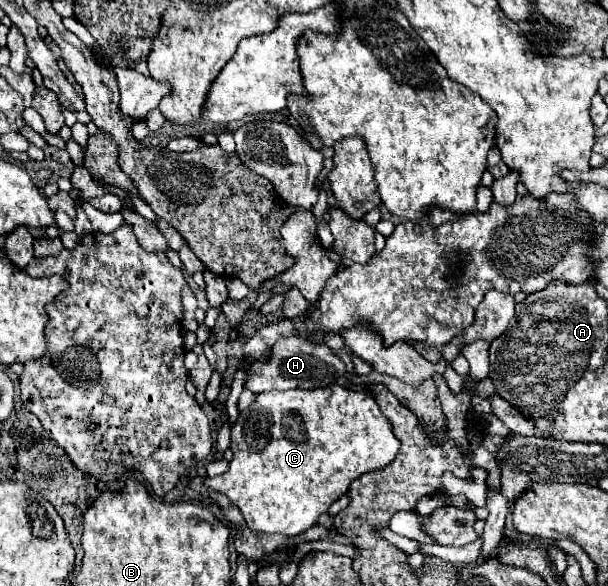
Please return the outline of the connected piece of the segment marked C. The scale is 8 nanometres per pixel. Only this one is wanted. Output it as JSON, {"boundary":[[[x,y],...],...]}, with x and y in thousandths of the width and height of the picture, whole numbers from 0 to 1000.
{"boundary":[[[544,657],[518,667],[485,664],[423,674],[419,688],[393,705],[380,732],[380,770],[383,787],[377,800],[367,811],[340,814],[337,828],[370,841],[390,862],[413,906],[492,913],[521,896],[528,875],[538,875],[544,858],[574,838],[577,821],[640,794],[656,770],[656,749],[646,742],[640,718],[627,708],[607,667],[577,667]]]}

